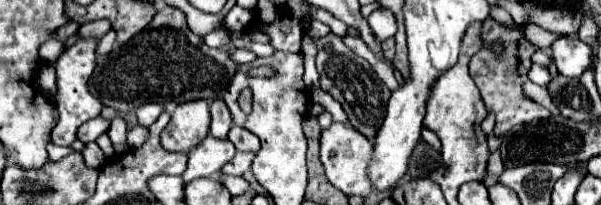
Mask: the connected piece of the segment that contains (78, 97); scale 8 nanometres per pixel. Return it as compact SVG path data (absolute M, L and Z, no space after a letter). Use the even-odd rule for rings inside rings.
M94 37L80 39L76 45L66 49L60 55L60 59L56 61L56 95L54 95L54 99L56 99L56 107L60 111L58 123L52 131L52 143L56 143L56 145L70 147L76 141L78 127L82 123L86 123L88 119L98 117L104 107L100 103L100 99L96 99L88 89L88 81L96 67L96 45L98 45L98 39L94 39Z

